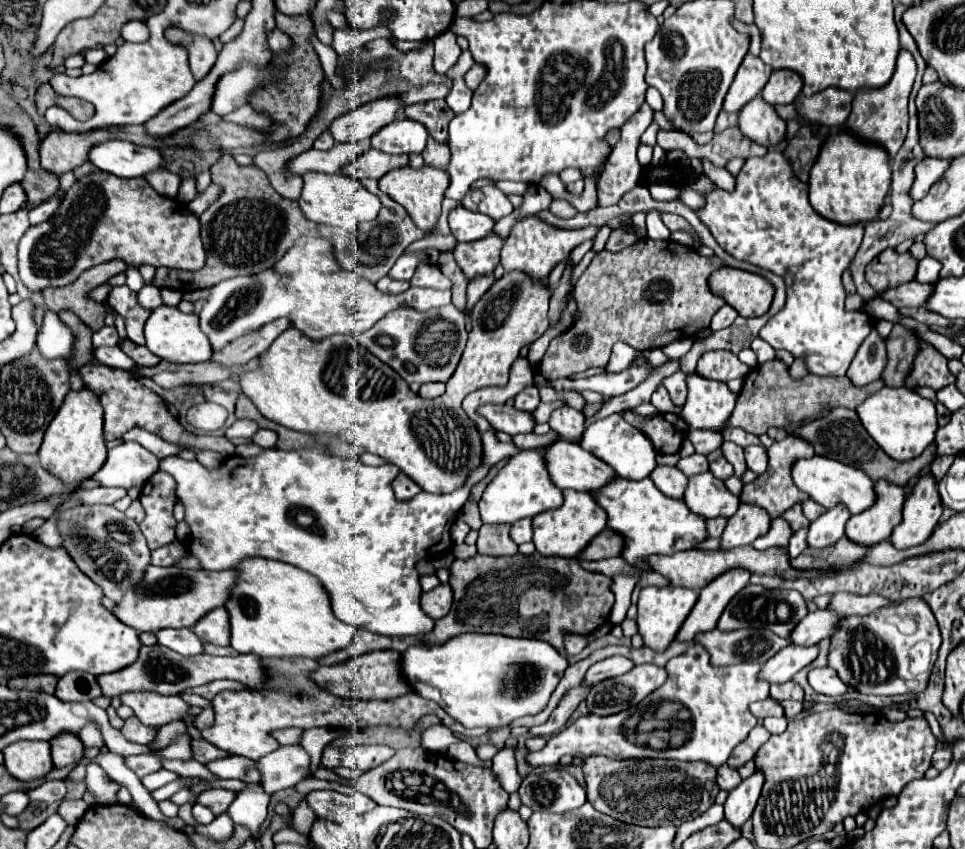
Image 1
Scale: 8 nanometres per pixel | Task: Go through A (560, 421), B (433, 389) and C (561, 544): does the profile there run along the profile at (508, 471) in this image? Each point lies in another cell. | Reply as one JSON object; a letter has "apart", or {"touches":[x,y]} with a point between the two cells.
{"A":"apart","B":"apart","C":{"touches":[551,509]}}

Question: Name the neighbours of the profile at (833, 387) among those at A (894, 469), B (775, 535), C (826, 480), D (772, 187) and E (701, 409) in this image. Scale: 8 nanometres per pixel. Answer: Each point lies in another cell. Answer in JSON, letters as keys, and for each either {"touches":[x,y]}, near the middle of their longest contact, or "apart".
{"A":{"touches":[843,407]},"B":"apart","C":"apart","D":{"touches":[826,376]},"E":{"touches":[732,411]}}

